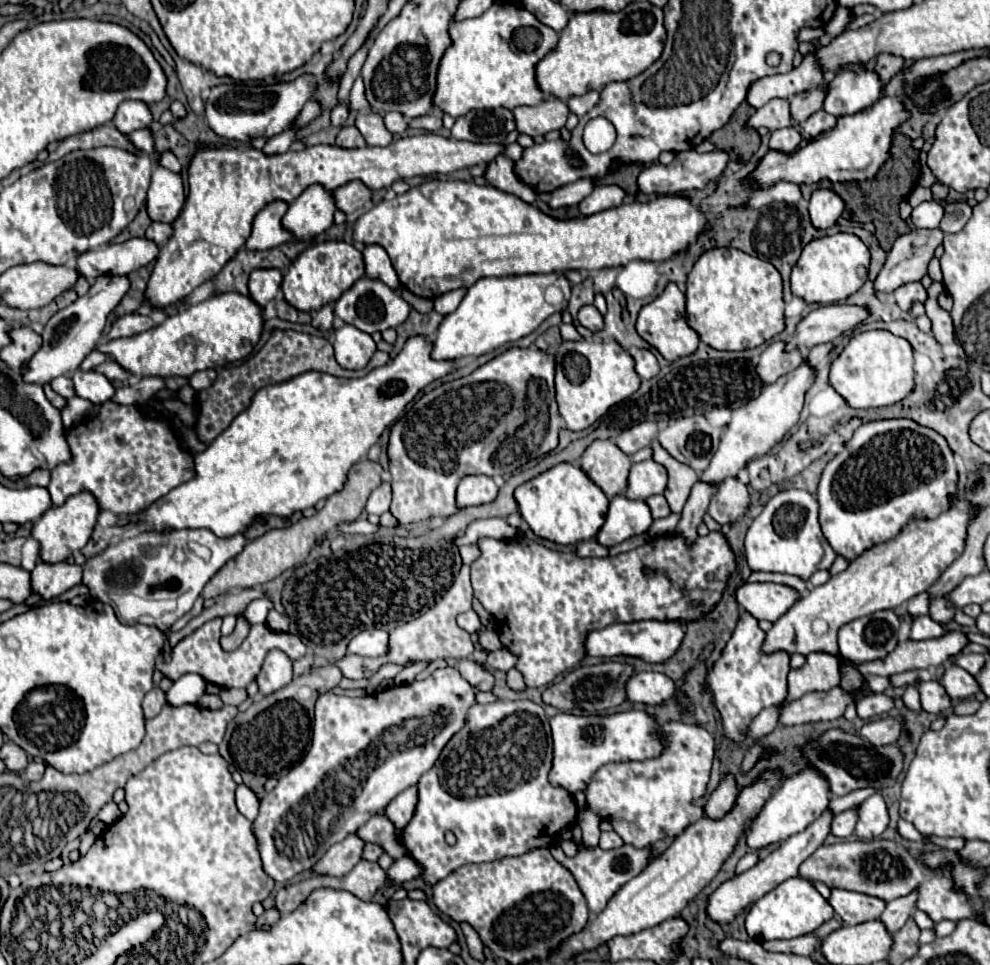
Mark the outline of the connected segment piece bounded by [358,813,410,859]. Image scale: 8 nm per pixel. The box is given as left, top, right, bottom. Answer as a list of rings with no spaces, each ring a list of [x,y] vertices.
[[[384,813],[374,815],[366,825],[362,825],[358,829],[358,835],[366,843],[380,843],[386,849],[386,853],[392,855],[394,859],[410,855],[398,841],[394,841],[394,823]]]

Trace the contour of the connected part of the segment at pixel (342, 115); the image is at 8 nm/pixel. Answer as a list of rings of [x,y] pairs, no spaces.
[[[336,105],[332,109],[332,125],[342,127],[346,123],[346,119],[348,119],[348,105]]]

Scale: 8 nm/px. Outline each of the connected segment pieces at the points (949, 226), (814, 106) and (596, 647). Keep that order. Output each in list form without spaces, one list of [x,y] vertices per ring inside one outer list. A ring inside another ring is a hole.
[[[950,203],[944,207],[944,219],[940,223],[940,229],[944,233],[958,233],[968,219],[972,217],[972,207],[968,203]]]
[[[818,87],[812,89],[810,93],[796,93],[790,99],[790,111],[792,111],[792,119],[794,123],[802,123],[806,121],[812,113],[816,113],[818,109],[822,109],[824,105],[824,97],[826,97],[826,89]]]
[[[632,621],[630,625],[614,623],[608,625],[606,629],[590,631],[584,639],[584,645],[586,645],[586,655],[592,657],[630,655],[630,657],[640,657],[648,663],[662,663],[678,651],[682,637],[684,637],[682,621]]]

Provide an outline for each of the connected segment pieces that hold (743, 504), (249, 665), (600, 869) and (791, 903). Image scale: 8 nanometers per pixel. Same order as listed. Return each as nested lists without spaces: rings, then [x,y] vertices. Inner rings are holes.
[[[726,479],[718,485],[714,497],[710,499],[708,513],[720,525],[736,523],[750,509],[748,487],[738,479]]]
[[[216,617],[216,619],[210,619],[208,623],[204,623],[200,629],[196,629],[192,635],[178,641],[178,645],[174,647],[174,655],[172,655],[170,663],[164,663],[162,657],[160,657],[158,659],[158,669],[166,677],[170,677],[172,681],[180,679],[186,673],[198,673],[208,683],[214,683],[214,685],[220,685],[220,687],[246,687],[258,675],[266,653],[274,647],[282,649],[292,661],[300,659],[306,653],[306,645],[300,641],[298,635],[272,631],[264,623],[262,625],[252,625],[250,633],[248,633],[246,641],[240,645],[240,649],[226,653],[220,647],[220,617]]]
[[[554,843],[550,847],[550,852],[554,855],[554,859],[558,863],[562,863],[576,879],[580,891],[584,893],[586,901],[588,901],[588,907],[592,911],[592,915],[600,913],[604,907],[606,907],[606,901],[626,883],[630,881],[632,877],[636,877],[644,867],[646,863],[650,861],[650,849],[636,849],[632,845],[622,845],[618,849],[610,849],[610,851],[604,851],[600,847],[588,851],[588,849],[582,849],[576,857],[566,857],[564,851],[560,849],[560,843]]]
[[[792,877],[774,887],[768,895],[758,899],[746,915],[746,931],[754,941],[794,939],[802,933],[814,933],[822,923],[834,917],[832,905],[816,891],[816,887],[800,877]]]

